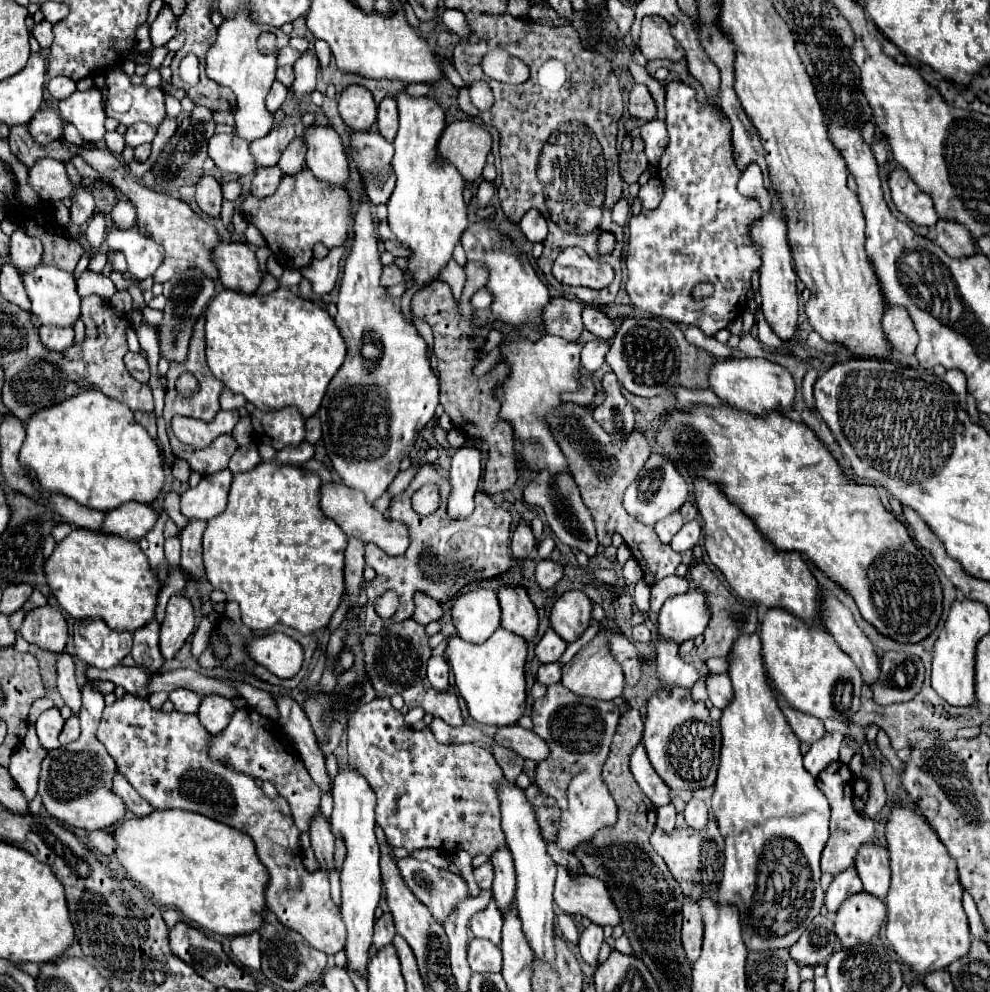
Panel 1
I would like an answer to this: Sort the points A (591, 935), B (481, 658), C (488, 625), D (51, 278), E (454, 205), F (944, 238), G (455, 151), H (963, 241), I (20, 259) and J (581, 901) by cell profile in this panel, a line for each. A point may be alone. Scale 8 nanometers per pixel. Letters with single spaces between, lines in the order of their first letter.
A
B
C
D
E
F H
G
I
J

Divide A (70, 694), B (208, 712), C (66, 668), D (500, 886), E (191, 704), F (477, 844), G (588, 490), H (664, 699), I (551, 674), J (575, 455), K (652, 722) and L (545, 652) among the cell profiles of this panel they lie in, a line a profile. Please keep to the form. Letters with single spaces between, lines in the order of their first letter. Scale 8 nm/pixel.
A C
B
D
E
F
G J
H K
I
L

